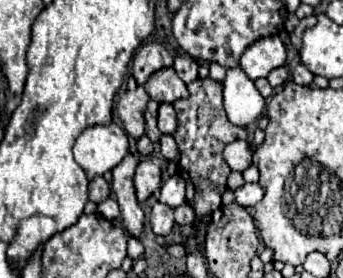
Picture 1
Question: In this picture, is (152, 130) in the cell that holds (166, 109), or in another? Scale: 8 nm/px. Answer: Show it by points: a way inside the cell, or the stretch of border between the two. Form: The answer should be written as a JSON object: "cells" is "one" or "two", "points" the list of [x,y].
{"cells":"two","points":[[157,108],[158,128],[160,129],[160,132],[163,135]]}

